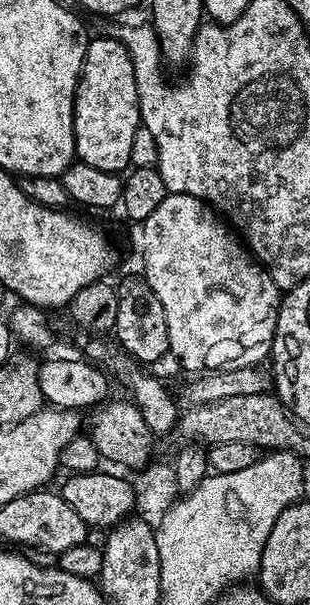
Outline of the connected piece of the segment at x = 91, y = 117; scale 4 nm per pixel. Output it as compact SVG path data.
M101 36L86 43L85 61L75 94L73 125L76 159L80 163L118 174L130 167L131 142L142 122L139 94L135 90L135 70L131 66L129 51L120 39Z

